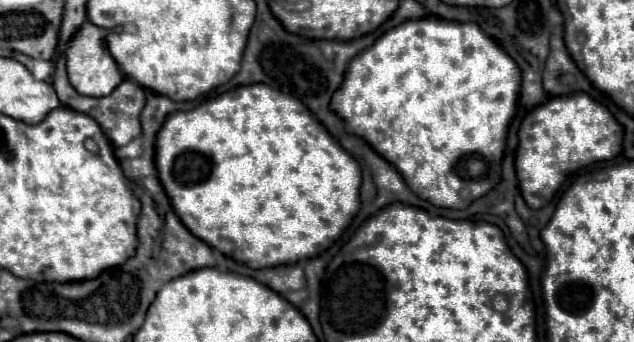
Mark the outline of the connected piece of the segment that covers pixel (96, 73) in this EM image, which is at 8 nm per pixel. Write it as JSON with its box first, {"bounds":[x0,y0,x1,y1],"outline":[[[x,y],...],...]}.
{"bounds":[67,20,123,96],"outline":[[[85,20],[75,38],[69,42],[67,48],[67,72],[69,72],[69,82],[75,86],[75,90],[83,96],[107,96],[119,82],[123,82],[123,72],[119,70],[117,62],[111,58],[105,42],[107,30],[95,26],[93,22]]]}

